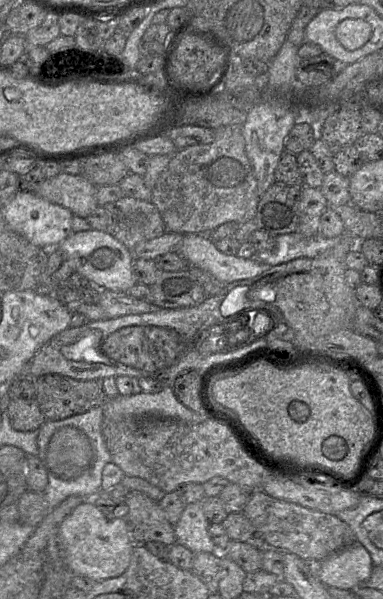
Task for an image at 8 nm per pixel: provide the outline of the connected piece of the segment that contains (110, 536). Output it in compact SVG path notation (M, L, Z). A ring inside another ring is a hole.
M85 500L59 525L58 539L66 567L72 574L79 574L93 581L115 578L123 574L131 560L135 545L129 533L126 518L108 519L93 503Z

